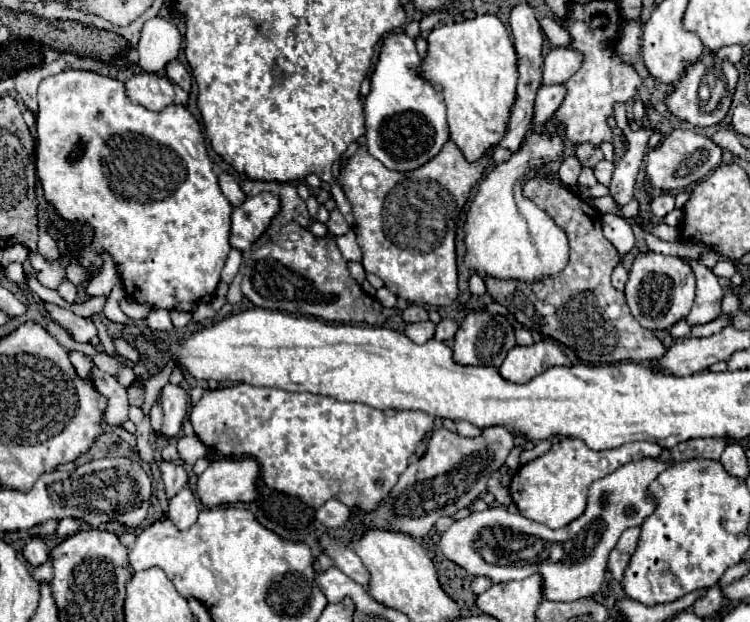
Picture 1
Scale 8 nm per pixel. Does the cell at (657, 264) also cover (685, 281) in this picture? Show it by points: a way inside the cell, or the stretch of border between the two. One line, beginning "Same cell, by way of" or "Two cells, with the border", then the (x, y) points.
Same cell, by way of (677, 277)

